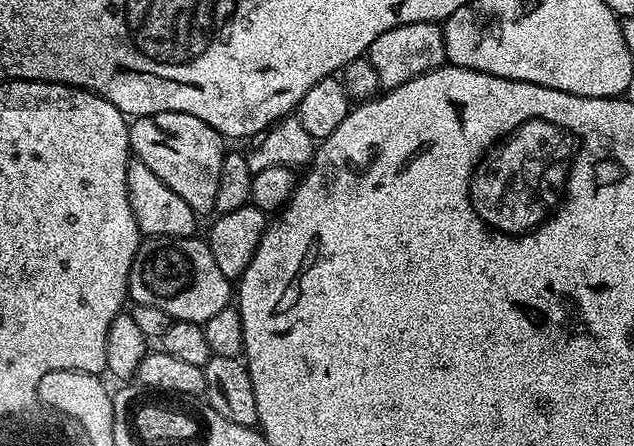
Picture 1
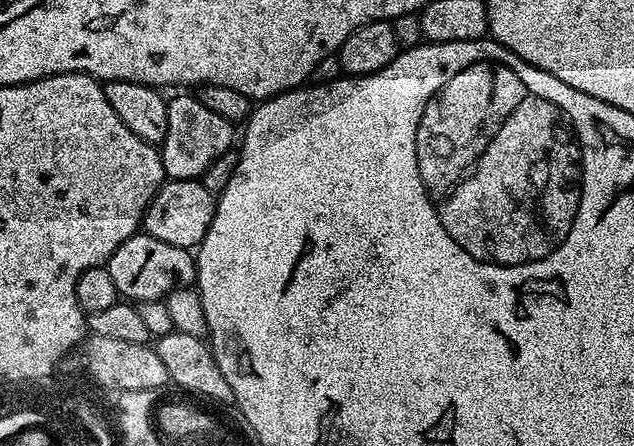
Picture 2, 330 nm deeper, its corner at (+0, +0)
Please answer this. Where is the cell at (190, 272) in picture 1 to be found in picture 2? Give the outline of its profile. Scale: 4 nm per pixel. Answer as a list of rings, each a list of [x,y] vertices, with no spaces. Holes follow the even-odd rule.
[[[137,234],[122,242],[106,266],[117,293],[132,302],[164,300],[175,288],[186,288],[196,282],[196,257],[189,249],[158,242],[158,238],[147,234]]]

